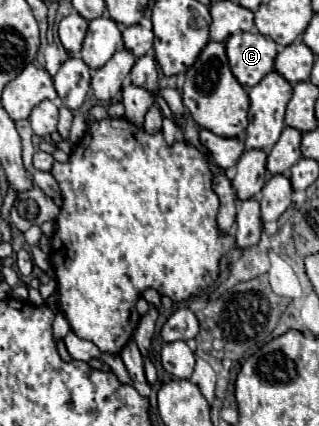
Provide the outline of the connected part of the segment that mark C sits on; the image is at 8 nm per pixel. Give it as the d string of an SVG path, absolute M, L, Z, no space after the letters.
M237 32L225 40L227 58L231 72L245 86L255 86L265 74L273 70L273 60L277 56L277 44L261 34Z

